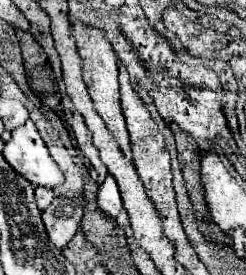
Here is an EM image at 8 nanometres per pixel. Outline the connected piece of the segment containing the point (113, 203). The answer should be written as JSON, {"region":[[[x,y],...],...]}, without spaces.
{"region":[[[111,174],[105,178],[105,182],[97,190],[97,206],[105,214],[109,214],[111,218],[115,218],[123,210],[119,188],[117,188],[117,182],[115,182],[115,178]]]}

